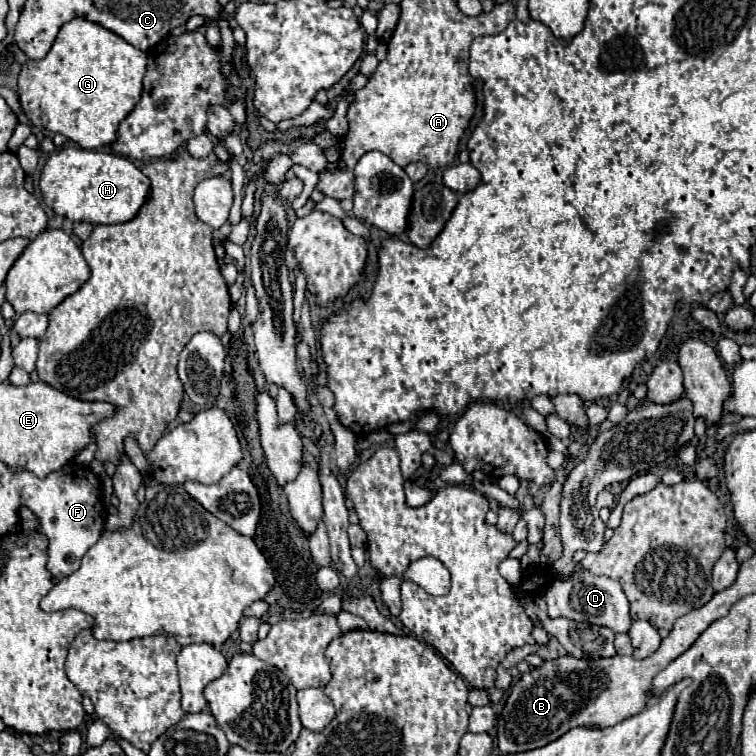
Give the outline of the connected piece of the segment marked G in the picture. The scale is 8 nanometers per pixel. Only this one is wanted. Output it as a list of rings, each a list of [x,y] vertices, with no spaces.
[[[87,18],[63,24],[53,48],[41,60],[27,60],[19,74],[19,100],[31,126],[63,134],[81,148],[95,150],[117,138],[119,122],[141,98],[147,56],[115,32]]]

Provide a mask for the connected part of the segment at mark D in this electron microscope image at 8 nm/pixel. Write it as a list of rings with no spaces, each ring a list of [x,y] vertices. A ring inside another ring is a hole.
[[[585,570],[575,574],[571,580],[551,580],[549,588],[543,592],[543,600],[547,602],[547,614],[549,618],[571,618],[577,622],[589,622],[597,626],[611,628],[619,634],[629,634],[631,628],[631,614],[629,614],[629,600],[621,590],[621,584],[617,580],[611,580],[607,576],[593,576]]]

